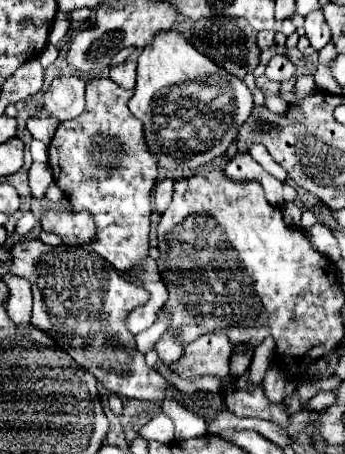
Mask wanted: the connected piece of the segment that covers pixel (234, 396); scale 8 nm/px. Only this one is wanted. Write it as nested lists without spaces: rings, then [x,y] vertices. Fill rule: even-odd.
[[[245,371],[241,377],[233,379],[235,385],[227,393],[223,393],[225,407],[243,417],[259,417],[277,423],[281,429],[287,431],[289,425],[289,415],[285,411],[283,403],[271,403],[261,385],[251,385],[249,383],[249,371]]]

